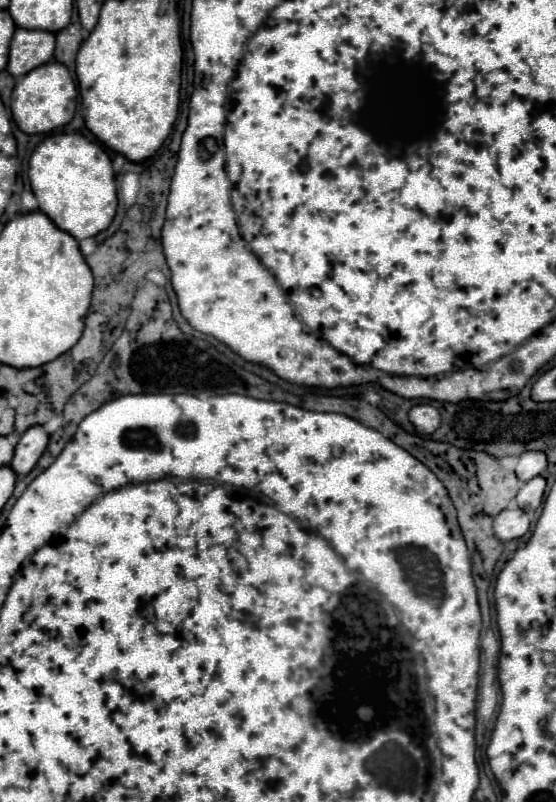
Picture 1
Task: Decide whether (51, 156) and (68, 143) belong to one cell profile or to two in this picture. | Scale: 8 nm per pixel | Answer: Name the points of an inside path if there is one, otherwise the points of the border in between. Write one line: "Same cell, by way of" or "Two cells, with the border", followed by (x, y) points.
Same cell, by way of (59, 152)

